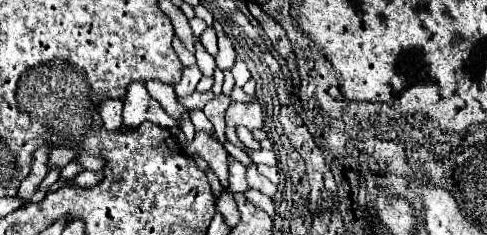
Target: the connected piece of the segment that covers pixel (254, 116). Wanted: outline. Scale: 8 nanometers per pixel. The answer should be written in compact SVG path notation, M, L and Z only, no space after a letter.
M233 103L227 109L227 141L239 147L241 151L247 151L247 147L237 139L235 127L245 125L249 131L261 129L263 127L263 115L261 115L261 105L255 103Z

